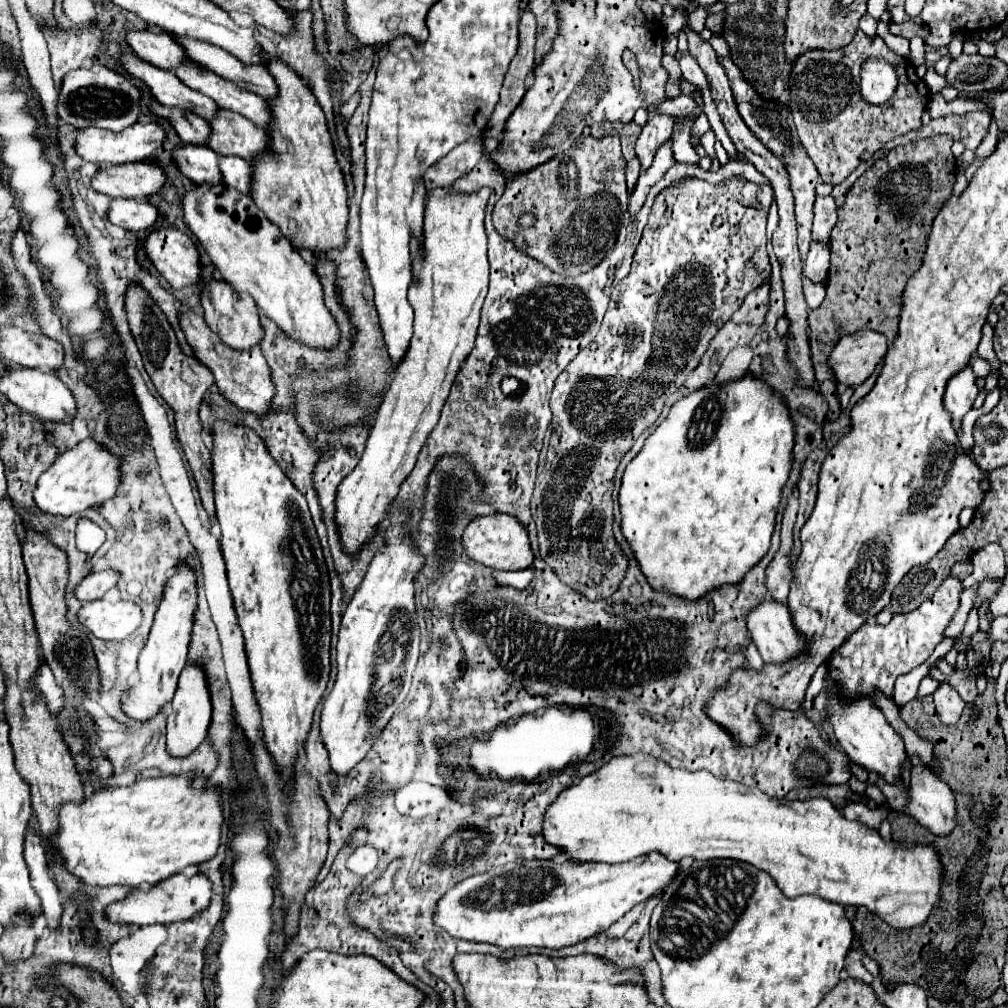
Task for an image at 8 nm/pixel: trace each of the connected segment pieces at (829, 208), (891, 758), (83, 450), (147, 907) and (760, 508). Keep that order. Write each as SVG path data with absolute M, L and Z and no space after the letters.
M818 196L814 204L814 226L812 238L814 240L828 240L834 224L836 224L836 202L832 196Z
M820 692L814 700L814 708L820 710L820 714L826 718L826 722L832 724L834 736L840 742L842 750L850 756L850 760L858 766L862 766L868 772L880 774L888 784L896 784L902 780L904 764L908 762L908 754L904 752L904 742L896 734L896 730L888 724L880 708L872 704L870 698L860 700L840 700L836 696L826 696L826 692Z
M88 438L76 444L72 450L60 454L54 460L54 464L38 478L38 486L34 492L34 504L40 512L68 518L68 516L80 514L86 508L94 508L102 504L104 500L112 498L116 494L118 484L120 484L118 458Z
M176 874L160 884L154 884L150 890L136 890L120 902L114 902L106 908L106 918L120 926L150 926L150 924L172 924L180 920L188 920L200 910L204 910L212 896L212 884L206 876L194 874L184 876Z
M744 376L744 378L724 384L724 386L710 384L706 388L700 388L698 392L692 392L690 396L678 400L670 408L666 420L644 442L644 448L640 450L640 454L626 466L624 476L622 476L620 496L618 496L620 516L622 516L622 520L620 520L622 534L630 546L636 562L640 564L640 570L644 572L648 584L656 592L668 592L668 594L674 594L684 600L698 600L698 598L704 598L706 592L716 590L722 584L738 584L738 580L744 578L746 572L764 558L764 554L770 548L770 538L774 532L774 518L776 518L776 510L780 504L782 486L788 480L790 462L792 462L792 446L794 446L794 422L790 418L788 406L776 392L772 392L772 388L768 388L768 384L764 384L762 380L756 380L752 376Z

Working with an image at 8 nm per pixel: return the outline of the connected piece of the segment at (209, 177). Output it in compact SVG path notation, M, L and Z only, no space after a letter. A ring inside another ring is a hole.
M184 144L172 150L172 162L178 170L196 184L222 184L222 176L218 170L218 154L208 146Z

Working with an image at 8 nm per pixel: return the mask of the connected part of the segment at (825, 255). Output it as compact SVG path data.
M812 242L806 258L804 258L804 276L812 282L826 282L826 274L828 274L828 266L830 266L830 246L828 244L818 244Z

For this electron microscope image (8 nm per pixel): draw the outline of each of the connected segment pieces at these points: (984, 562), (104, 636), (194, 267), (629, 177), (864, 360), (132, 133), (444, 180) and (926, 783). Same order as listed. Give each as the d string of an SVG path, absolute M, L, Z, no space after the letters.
M989 543L976 550L970 556L970 562L974 564L974 572L964 580L964 590L986 578L992 580L1004 578L1004 551L999 544Z
M108 598L82 604L76 616L100 640L124 640L142 622L140 608L134 602Z
M158 228L144 236L142 250L172 288L200 282L200 256L196 244L176 228Z
M634 158L634 160L630 160L628 166L626 166L626 184L628 184L628 194L634 192L636 180L638 180L638 176L640 176L640 168L638 168L638 164L640 164L640 162Z
M860 330L842 336L828 356L828 366L838 384L860 386L886 354L886 336L874 330Z
M156 122L134 124L122 132L108 132L100 128L80 128L76 136L76 154L86 162L94 164L124 164L124 162L142 162L164 142L164 130Z
M474 138L456 146L448 156L444 156L444 160L438 160L436 164L432 164L432 168L428 168L428 172L424 174L426 190L452 186L454 180L468 174L474 168L474 164L480 162L482 150L482 140Z
M912 766L908 804L900 814L916 818L934 836L948 836L956 826L954 794L932 770Z

